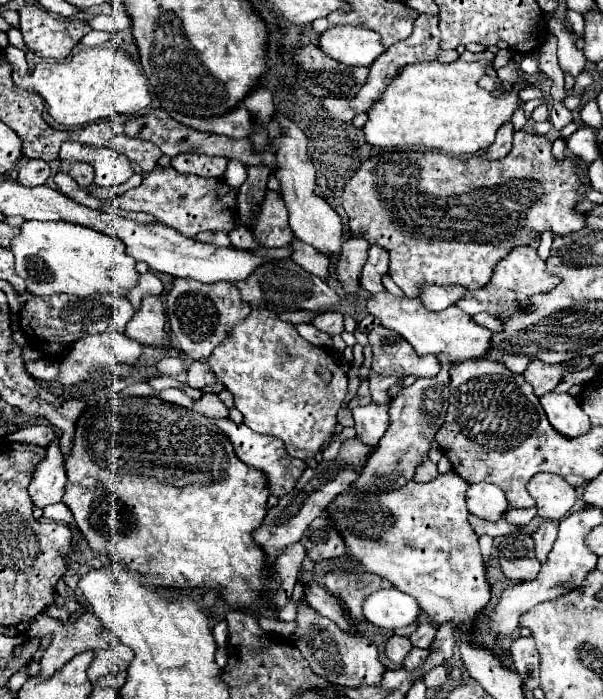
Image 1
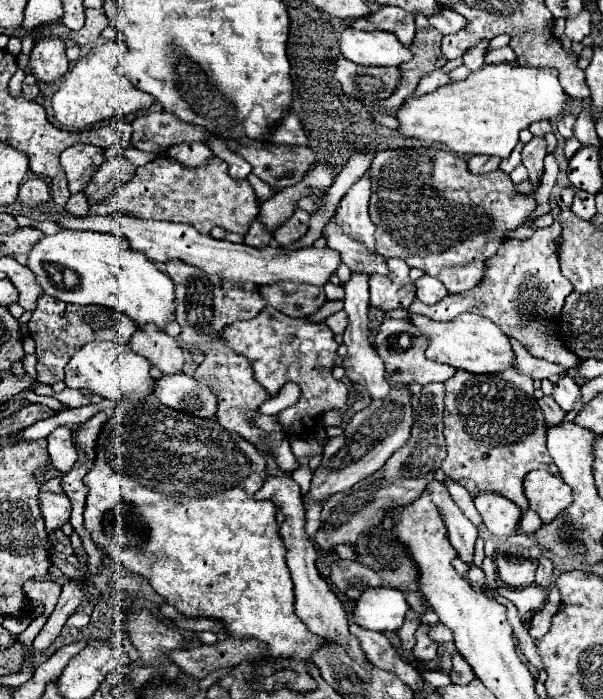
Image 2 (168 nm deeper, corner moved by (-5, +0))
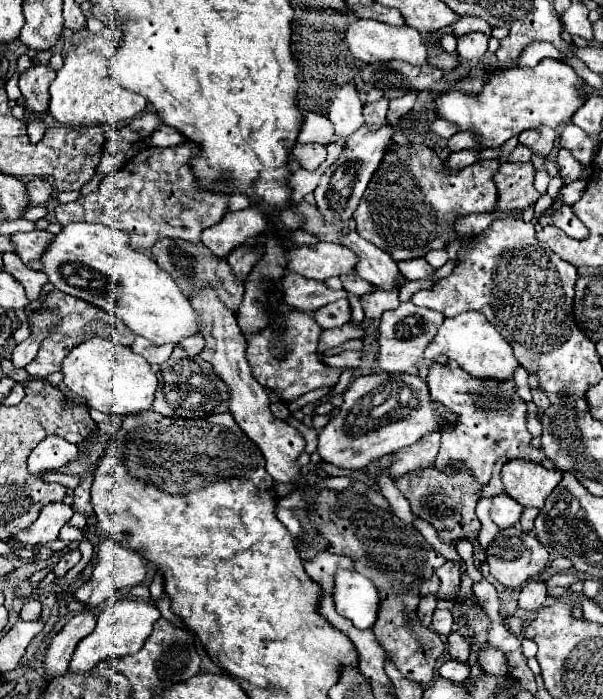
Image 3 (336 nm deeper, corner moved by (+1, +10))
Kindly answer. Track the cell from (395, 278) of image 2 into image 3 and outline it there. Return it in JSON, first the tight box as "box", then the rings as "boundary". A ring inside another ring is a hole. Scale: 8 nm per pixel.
{"box":[360,290,400,320],"boundary":[[[378,290],[372,292],[372,294],[364,294],[360,298],[362,302],[362,308],[364,308],[364,316],[366,318],[372,318],[372,320],[378,320],[386,310],[394,310],[400,306],[400,300],[398,300],[398,290]]]}

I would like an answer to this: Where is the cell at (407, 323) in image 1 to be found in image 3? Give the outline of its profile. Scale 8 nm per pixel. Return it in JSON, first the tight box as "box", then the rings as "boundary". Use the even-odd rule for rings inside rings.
{"box":[426,312,520,382],"boundary":[[[464,312],[444,320],[434,342],[426,350],[426,358],[436,358],[436,356],[446,356],[456,360],[472,378],[496,380],[496,382],[510,380],[516,368],[520,366],[520,362],[514,358],[510,350],[510,344],[504,338],[500,338],[500,334],[492,326],[488,326],[484,314],[478,312]]]}

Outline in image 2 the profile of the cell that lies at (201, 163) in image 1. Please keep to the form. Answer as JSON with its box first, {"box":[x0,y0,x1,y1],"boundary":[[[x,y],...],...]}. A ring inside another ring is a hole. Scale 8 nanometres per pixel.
{"box":[166,144,214,168],"boundary":[[[180,144],[180,146],[172,146],[172,148],[166,150],[166,154],[170,158],[174,158],[176,162],[180,162],[182,166],[188,166],[188,168],[204,166],[214,156],[214,152],[208,150],[206,144]]]}

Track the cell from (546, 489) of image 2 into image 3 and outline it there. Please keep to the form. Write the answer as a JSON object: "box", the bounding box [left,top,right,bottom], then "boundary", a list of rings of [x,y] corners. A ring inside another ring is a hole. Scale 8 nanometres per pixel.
{"box":[502,460,562,508],"boundary":[[[510,460],[502,466],[502,484],[506,494],[526,508],[542,508],[544,500],[560,480],[562,472],[548,470],[530,460]]]}

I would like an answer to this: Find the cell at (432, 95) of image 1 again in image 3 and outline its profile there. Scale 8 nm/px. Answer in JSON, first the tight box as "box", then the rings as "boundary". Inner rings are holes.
{"box":[432,60,586,148],"boundary":[[[546,60],[546,62],[538,64],[536,68],[510,68],[510,70],[494,72],[488,78],[482,94],[478,94],[478,96],[466,96],[466,94],[450,92],[450,94],[438,96],[432,102],[432,106],[436,108],[436,112],[438,112],[440,118],[450,120],[460,130],[474,132],[474,138],[478,138],[478,142],[482,142],[482,146],[486,146],[486,148],[498,148],[506,140],[510,140],[512,136],[518,136],[524,130],[538,130],[542,126],[556,128],[560,124],[570,122],[572,116],[574,116],[574,112],[586,102],[586,96],[582,96],[582,92],[580,92],[582,84],[584,84],[584,80],[574,72],[572,66],[568,66],[566,62],[560,62],[560,60]]]}

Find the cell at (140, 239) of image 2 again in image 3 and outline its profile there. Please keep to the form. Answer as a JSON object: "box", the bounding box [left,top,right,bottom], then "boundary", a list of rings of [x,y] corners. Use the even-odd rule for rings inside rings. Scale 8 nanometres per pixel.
{"box":[288,242,358,280],"boundary":[[[318,242],[314,246],[296,246],[288,250],[288,268],[314,280],[354,274],[356,262],[358,256],[342,244]]]}

